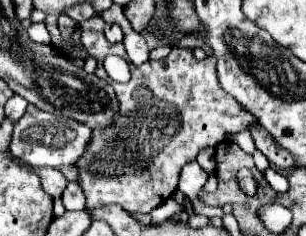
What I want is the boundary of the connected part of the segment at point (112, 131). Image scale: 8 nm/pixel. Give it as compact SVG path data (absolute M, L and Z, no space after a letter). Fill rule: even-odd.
M91 17L89 21L83 21L81 23L81 43L87 52L91 56L97 57L97 61L99 61L95 73L113 85L113 89L115 89L115 93L117 93L117 101L119 101L119 111L117 111L117 115L115 115L117 119L115 119L113 127L107 127L107 129L93 129L93 133L91 133L91 141L87 143L85 153L77 159L77 165L75 165L77 171L79 171L79 179L77 179L77 183L81 185L81 189L83 189L83 193L85 193L87 209L95 209L95 207L101 207L101 205L119 205L119 207L123 207L123 209L127 209L127 211L149 213L151 209L159 207L165 199L169 199L169 197L173 195L173 191L177 189L177 181L179 181L181 167L183 167L185 163L189 163L189 161L195 161L195 157L199 155L199 151L201 151L203 147L215 147L215 145L219 145L227 135L249 129L253 123L257 123L257 119L255 119L249 111L245 111L245 109L243 109L243 107L241 107L241 105L239 105L229 93L225 93L225 91L221 89L221 85L219 85L219 81L217 81L217 69L215 69L215 59L213 59L213 57L205 57L203 61L197 61L197 59L193 57L191 49L171 49L171 53L169 53L167 57L163 57L163 59L159 59L159 61L147 61L147 63L135 67L135 65L129 63L123 43L115 43L115 45L111 45L111 43L105 39L105 35L103 35L103 27L105 27L105 21L103 21L101 17ZM109 54L119 55L119 57L123 57L123 59L129 63L129 67L131 67L131 79L129 79L129 83L115 83L115 81L105 73L101 59Z

